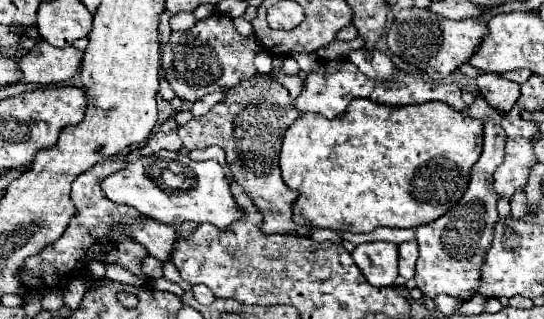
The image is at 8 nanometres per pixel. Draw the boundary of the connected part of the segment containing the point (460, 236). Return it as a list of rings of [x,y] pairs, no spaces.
[[[476,96],[474,104],[468,106],[468,114],[472,118],[484,120],[484,150],[480,160],[474,164],[470,172],[470,188],[466,190],[466,196],[458,202],[458,208],[452,208],[442,218],[422,224],[422,228],[416,228],[416,240],[420,246],[420,258],[416,264],[416,288],[428,296],[436,298],[438,294],[460,298],[462,302],[470,300],[474,292],[480,288],[480,268],[486,262],[486,250],[492,244],[494,238],[494,224],[498,222],[498,210],[496,210],[496,196],[492,184],[494,170],[502,164],[504,156],[504,144],[506,134],[502,130],[502,116],[492,110],[490,104],[482,96]]]

